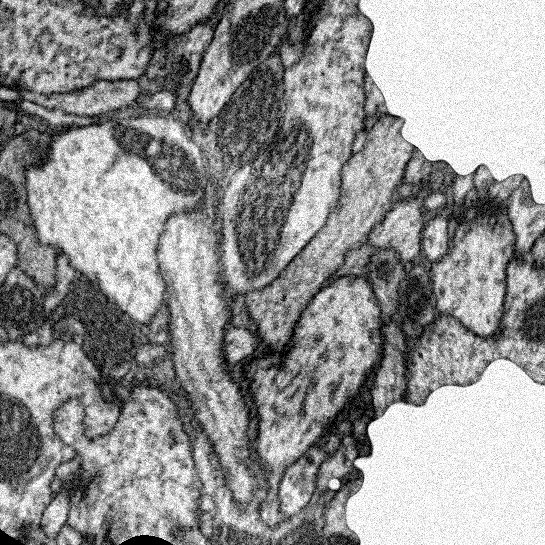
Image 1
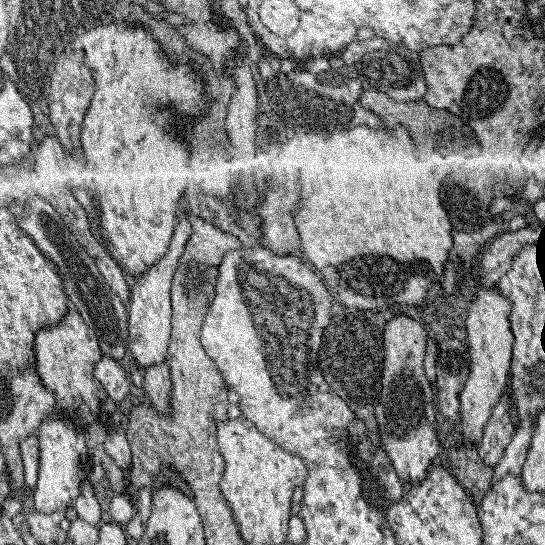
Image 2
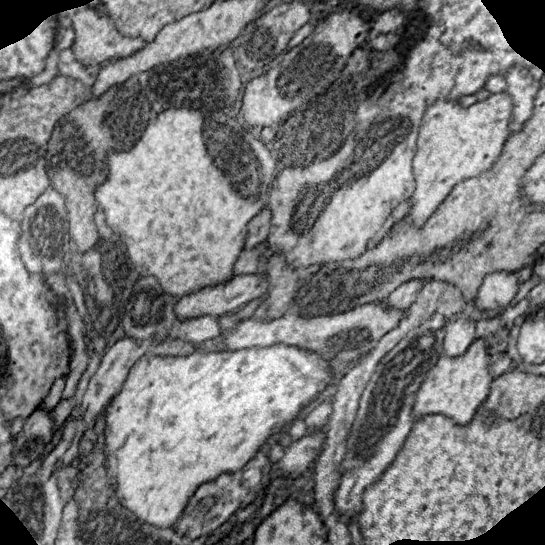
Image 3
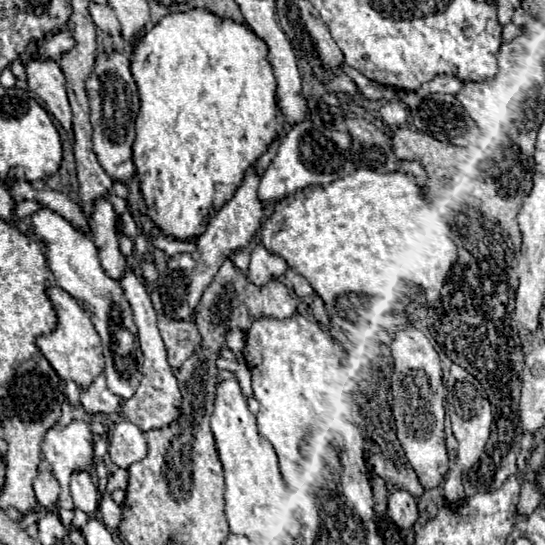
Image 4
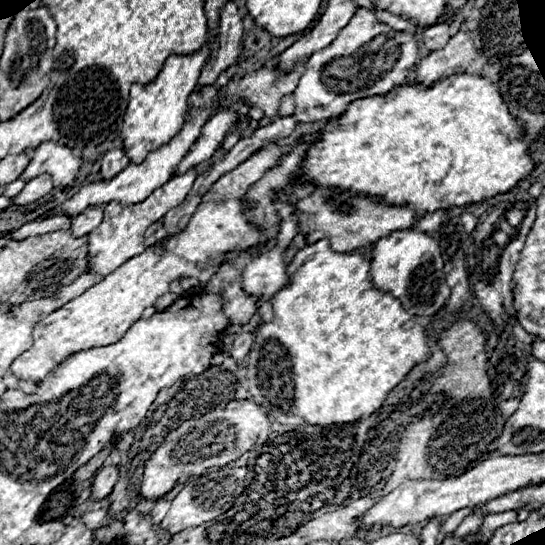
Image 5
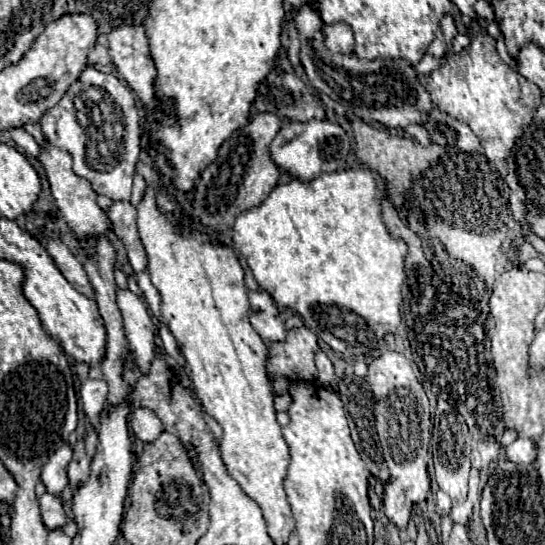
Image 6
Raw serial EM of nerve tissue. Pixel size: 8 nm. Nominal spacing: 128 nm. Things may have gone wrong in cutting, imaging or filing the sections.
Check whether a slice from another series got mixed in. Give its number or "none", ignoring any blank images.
none

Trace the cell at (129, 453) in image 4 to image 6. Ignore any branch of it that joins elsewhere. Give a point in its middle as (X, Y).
(143, 422)

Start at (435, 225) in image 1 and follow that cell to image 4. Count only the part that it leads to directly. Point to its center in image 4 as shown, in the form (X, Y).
(96, 397)

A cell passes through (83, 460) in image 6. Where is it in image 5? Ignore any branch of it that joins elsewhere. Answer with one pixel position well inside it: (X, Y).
(36, 190)

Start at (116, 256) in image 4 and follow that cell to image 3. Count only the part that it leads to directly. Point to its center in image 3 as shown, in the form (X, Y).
(297, 456)

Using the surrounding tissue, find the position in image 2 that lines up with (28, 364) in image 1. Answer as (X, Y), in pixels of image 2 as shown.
(342, 26)

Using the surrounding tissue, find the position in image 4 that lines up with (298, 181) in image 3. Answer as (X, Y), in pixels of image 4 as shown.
(329, 351)

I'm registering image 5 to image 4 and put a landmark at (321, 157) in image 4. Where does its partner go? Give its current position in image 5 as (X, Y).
(414, 277)

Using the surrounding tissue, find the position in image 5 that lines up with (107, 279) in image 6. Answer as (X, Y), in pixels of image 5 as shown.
(212, 123)

